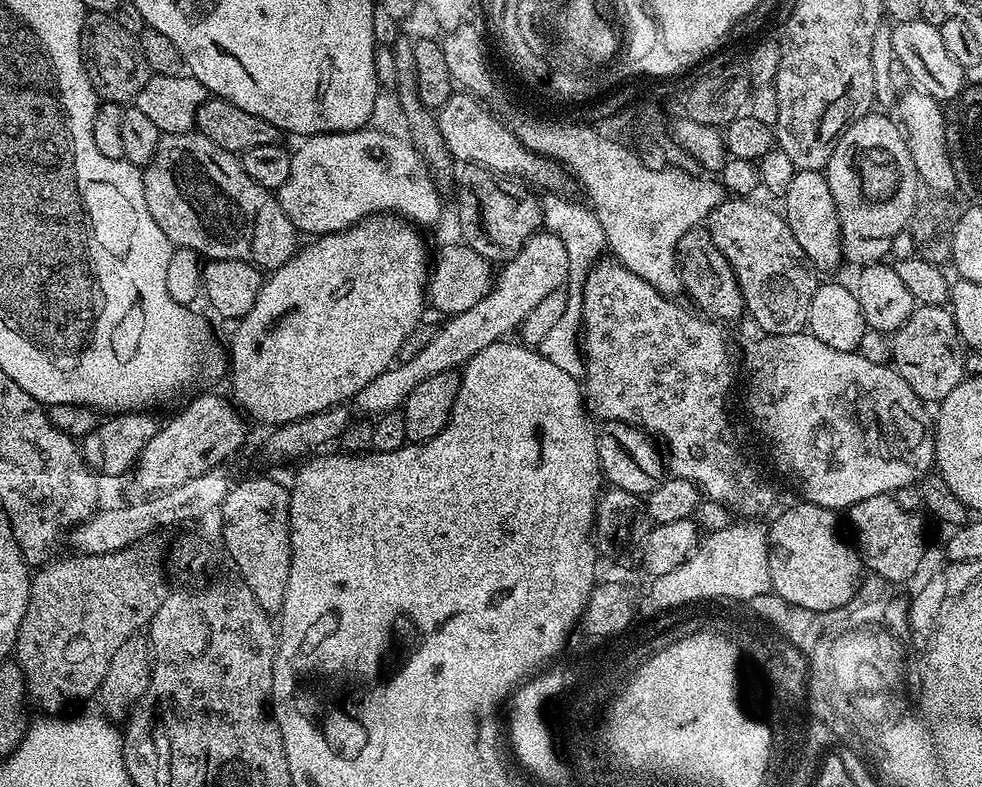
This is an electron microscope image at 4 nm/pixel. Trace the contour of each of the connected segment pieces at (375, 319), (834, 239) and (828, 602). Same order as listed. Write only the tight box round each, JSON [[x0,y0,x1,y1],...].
[[230,214,430,426],[782,171,844,273],[768,503,862,610]]

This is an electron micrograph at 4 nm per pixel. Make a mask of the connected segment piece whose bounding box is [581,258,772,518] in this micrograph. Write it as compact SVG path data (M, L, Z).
M601 258L596 261L596 264L589 270L589 276L585 280L581 298L581 322L583 324L582 351L584 358L582 388L586 393L586 400L590 405L591 411L597 417L600 415L599 419L601 421L617 420L618 422L626 422L630 426L641 428L643 432L655 438L662 445L663 451L666 453L666 468L671 475L694 482L700 487L701 493L707 499L714 502L722 502L728 507L729 512L737 517L760 518L763 512L770 511L772 508L771 486L760 477L759 470L728 441L727 404L728 391L732 388L732 352L728 349L728 336L724 333L725 325L707 318L707 316L693 310L691 307L688 309L686 305L679 304L676 298L673 298L671 295L654 290L654 286L650 286L650 282L646 282L638 274L631 272L626 265L621 264L615 258Z

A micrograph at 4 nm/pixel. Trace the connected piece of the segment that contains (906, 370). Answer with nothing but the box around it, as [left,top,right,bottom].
[891,304,966,402]

